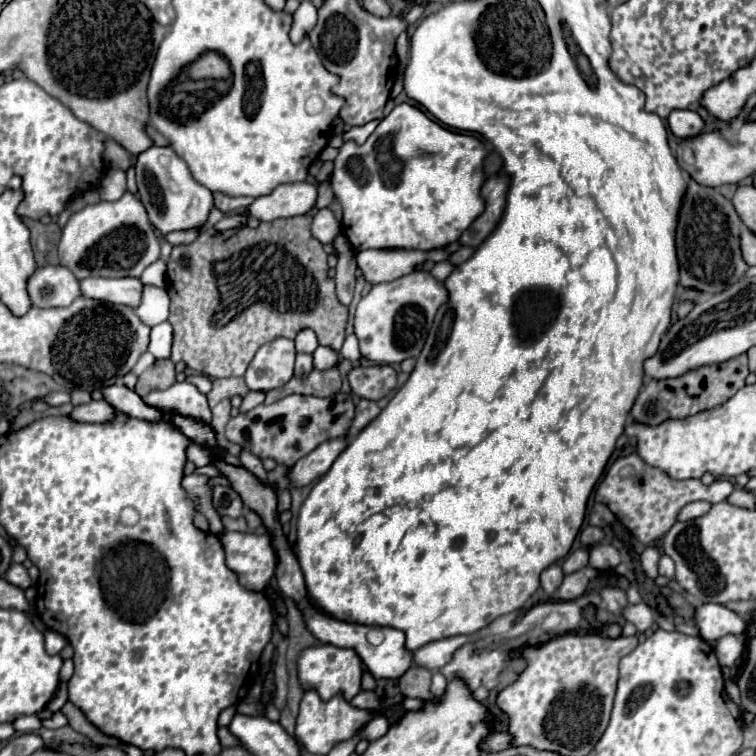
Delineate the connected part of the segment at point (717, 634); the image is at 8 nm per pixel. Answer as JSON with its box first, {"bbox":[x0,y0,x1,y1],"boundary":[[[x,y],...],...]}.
{"bbox":[695,604,745,640],"boundary":[[[703,604],[695,610],[695,624],[705,640],[719,640],[727,634],[741,636],[745,632],[745,620],[721,604]]]}

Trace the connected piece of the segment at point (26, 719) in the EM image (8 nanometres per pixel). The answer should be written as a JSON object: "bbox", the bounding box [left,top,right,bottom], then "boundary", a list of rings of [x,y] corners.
{"bbox":[13,716,41,734],"boundary":[[[19,716],[19,720],[13,720],[13,728],[19,734],[37,732],[41,728],[41,720],[37,716]]]}

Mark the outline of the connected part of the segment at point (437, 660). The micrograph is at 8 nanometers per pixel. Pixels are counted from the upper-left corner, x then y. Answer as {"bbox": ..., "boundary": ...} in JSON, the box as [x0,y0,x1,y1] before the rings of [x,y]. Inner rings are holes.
{"bbox":[413,636,469,670],"boundary":[[[455,636],[455,638],[445,638],[445,640],[437,640],[437,642],[429,642],[425,644],[423,648],[415,650],[413,652],[413,658],[415,658],[415,664],[419,666],[425,666],[429,670],[439,670],[441,666],[445,666],[453,652],[465,644],[469,640],[469,636]]]}

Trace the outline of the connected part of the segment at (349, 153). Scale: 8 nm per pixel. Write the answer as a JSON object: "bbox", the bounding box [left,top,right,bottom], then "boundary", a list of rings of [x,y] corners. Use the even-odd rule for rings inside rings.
{"bbox":[331,102,487,252],"boundary":[[[409,102],[397,104],[367,138],[365,144],[345,142],[335,158],[331,188],[343,208],[343,234],[355,252],[371,248],[391,250],[437,250],[451,242],[471,226],[475,216],[483,212],[479,188],[485,182],[483,162],[487,148],[475,134],[457,132],[429,118],[419,106]]]}

